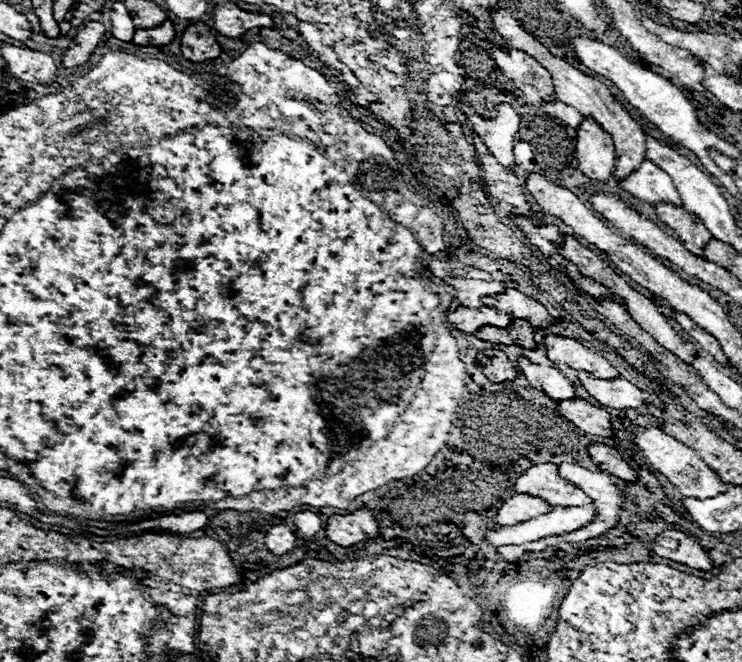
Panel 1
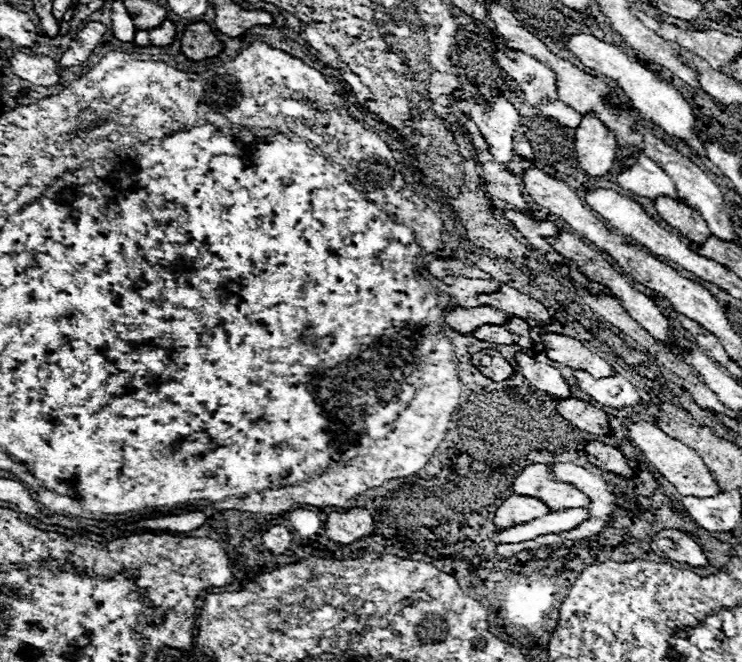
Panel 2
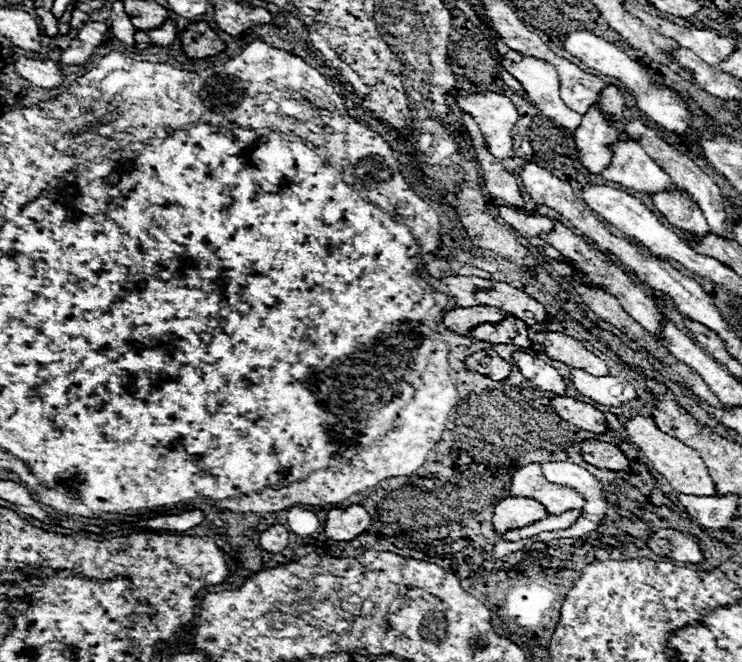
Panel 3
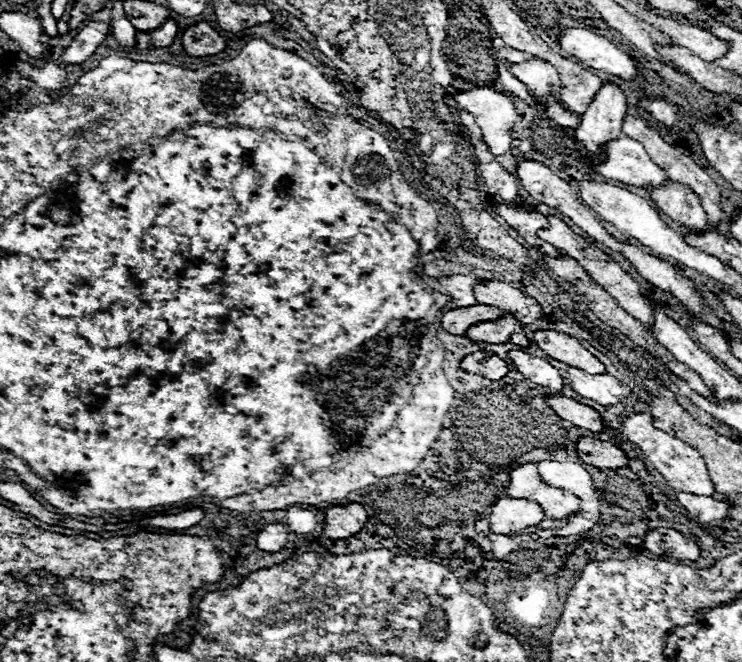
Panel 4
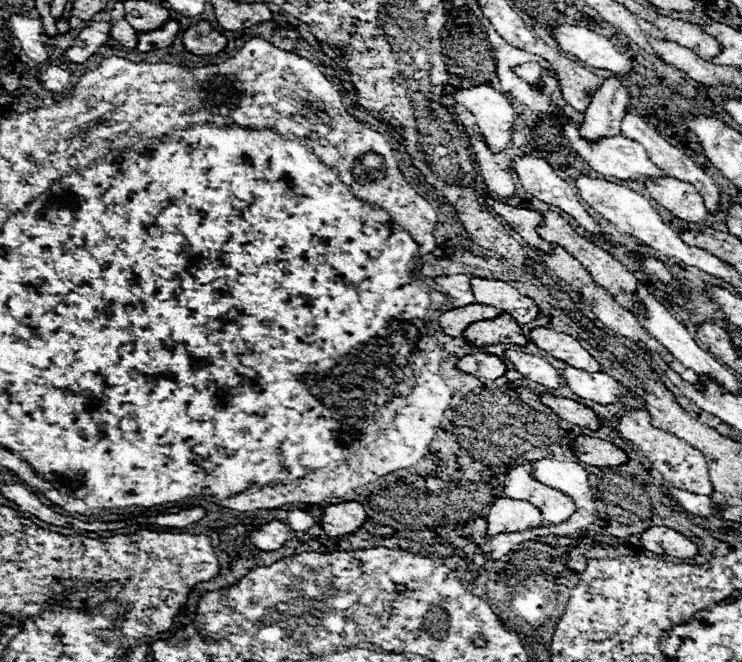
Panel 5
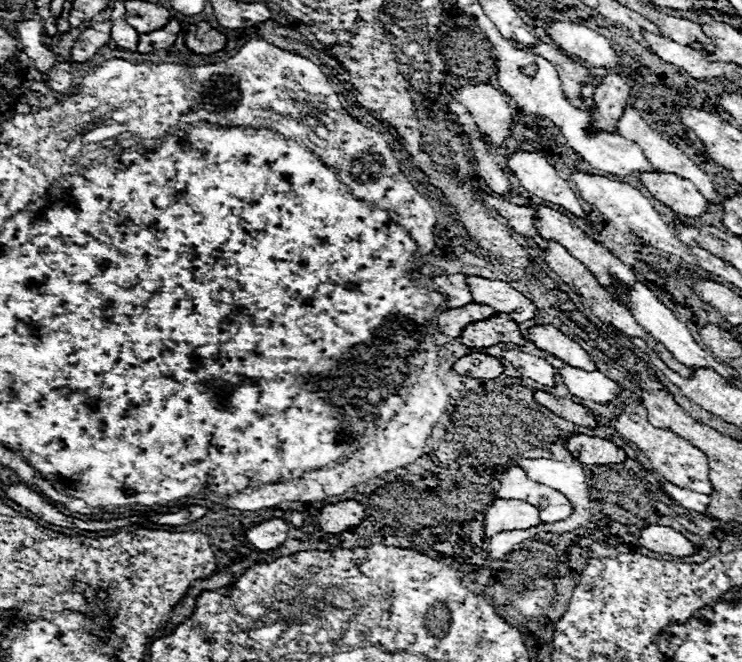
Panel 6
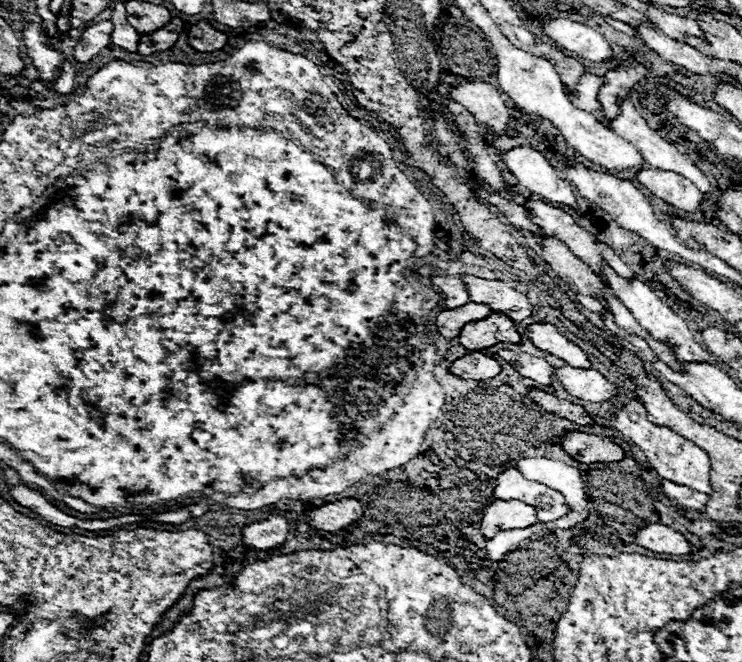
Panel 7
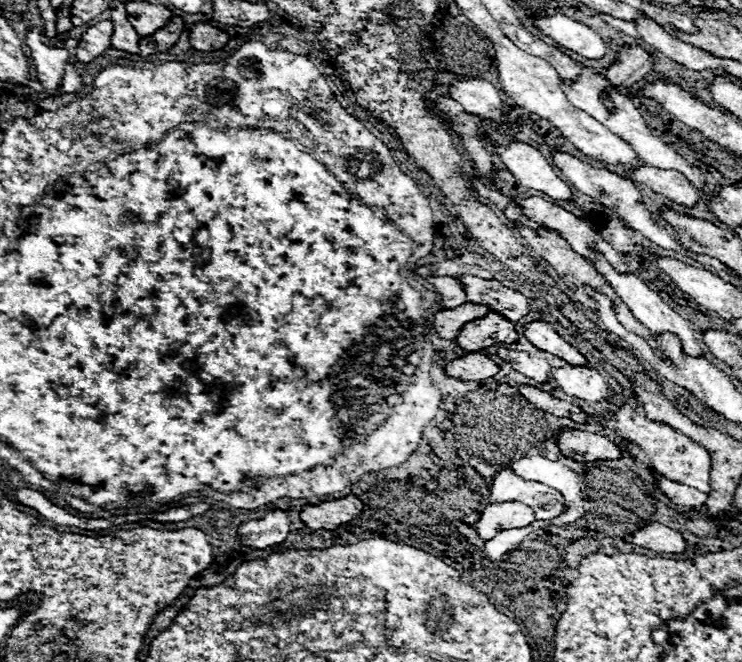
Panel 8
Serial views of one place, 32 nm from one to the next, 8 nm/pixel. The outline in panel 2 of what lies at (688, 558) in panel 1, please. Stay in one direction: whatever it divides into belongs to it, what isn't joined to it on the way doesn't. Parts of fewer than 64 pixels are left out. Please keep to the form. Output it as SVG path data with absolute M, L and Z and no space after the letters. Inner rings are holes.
M660 530L652 538L650 548L652 548L652 552L656 552L662 558L686 562L690 566L704 566L706 564L706 556L704 556L702 548L680 530Z

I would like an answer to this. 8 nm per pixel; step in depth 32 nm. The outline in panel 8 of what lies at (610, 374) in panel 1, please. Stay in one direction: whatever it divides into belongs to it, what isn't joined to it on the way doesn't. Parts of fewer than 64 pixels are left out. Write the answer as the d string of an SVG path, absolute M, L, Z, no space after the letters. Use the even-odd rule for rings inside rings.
M528 322L524 324L524 338L536 346L542 352L550 352L562 360L566 360L568 364L586 364L584 356L572 348L568 342L564 342L564 338L546 322Z

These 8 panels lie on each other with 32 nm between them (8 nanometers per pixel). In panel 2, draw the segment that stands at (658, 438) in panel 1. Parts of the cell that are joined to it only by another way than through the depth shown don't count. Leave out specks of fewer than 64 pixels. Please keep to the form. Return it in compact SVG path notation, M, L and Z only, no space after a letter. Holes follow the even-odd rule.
M644 420L632 422L632 424L628 424L628 434L630 434L630 440L644 452L646 460L656 468L656 472L660 472L680 494L708 498L708 496L716 496L720 492L716 480L712 478L712 474L706 468L706 464L702 462L702 458L692 448L682 444L680 440L674 440L668 434L664 434L656 424L644 422Z

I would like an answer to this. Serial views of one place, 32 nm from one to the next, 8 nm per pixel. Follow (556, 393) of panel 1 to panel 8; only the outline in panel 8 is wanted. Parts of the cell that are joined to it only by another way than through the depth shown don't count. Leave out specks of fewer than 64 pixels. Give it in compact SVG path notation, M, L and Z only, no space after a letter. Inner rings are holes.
M498 348L496 352L504 362L508 362L514 370L518 370L524 376L534 378L536 382L546 382L546 378L550 376L550 366L546 364L546 360L534 358L528 352L520 352L520 350L508 350L508 348Z

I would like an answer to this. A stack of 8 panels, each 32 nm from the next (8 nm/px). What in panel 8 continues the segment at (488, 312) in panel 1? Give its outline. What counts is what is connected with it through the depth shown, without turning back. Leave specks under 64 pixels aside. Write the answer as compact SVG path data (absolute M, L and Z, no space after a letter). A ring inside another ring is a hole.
M460 304L456 308L440 310L434 314L434 330L442 340L454 340L460 328L476 318L488 314L488 308L480 308L480 304Z

